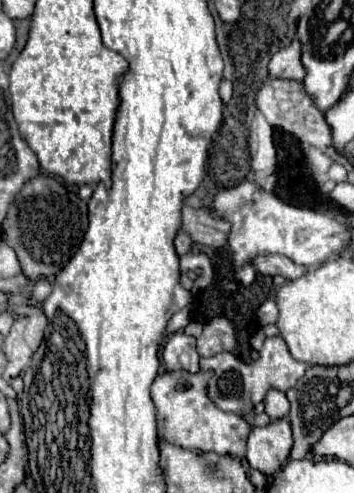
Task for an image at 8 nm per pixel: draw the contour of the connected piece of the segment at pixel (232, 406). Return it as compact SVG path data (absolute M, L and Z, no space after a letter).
M276 335L276 337L266 337L264 347L260 349L260 357L252 363L244 363L238 357L234 357L232 353L220 353L214 357L202 357L200 371L212 371L212 377L208 379L208 385L206 385L208 399L218 409L244 417L246 413L250 413L254 409L254 405L264 401L264 397L270 389L288 391L290 387L294 387L298 383L298 379L304 375L306 365L294 361L284 339L280 335Z

